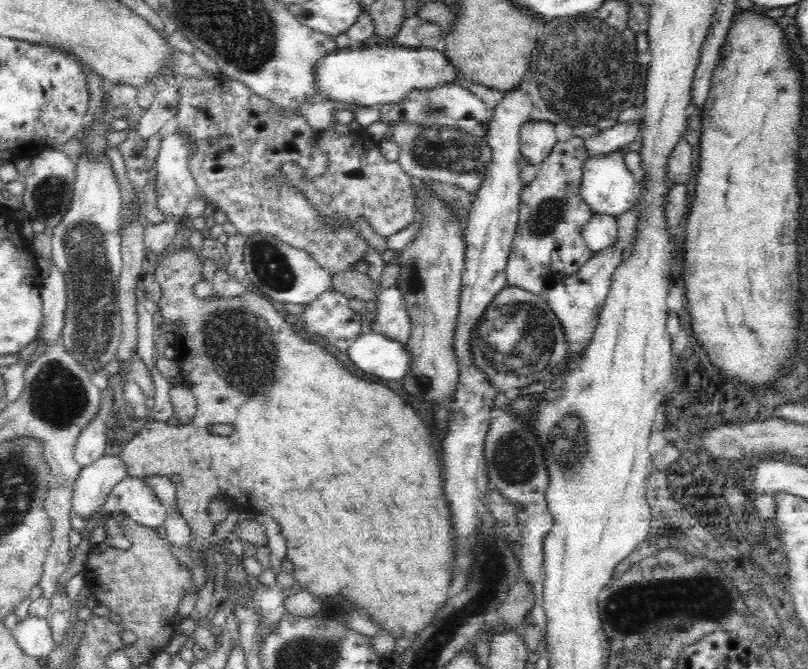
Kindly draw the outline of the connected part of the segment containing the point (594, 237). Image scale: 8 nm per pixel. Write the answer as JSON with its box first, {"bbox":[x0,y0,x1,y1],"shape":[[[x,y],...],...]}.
{"bbox":[583,213,617,254],"shape":[[[593,213],[583,226],[583,237],[588,249],[595,254],[616,243],[617,217]]]}

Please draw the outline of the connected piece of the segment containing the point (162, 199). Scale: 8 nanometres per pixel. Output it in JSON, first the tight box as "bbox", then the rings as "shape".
{"bbox":[155,133,196,220],"shape":[[[173,133],[161,140],[159,153],[155,162],[157,170],[155,184],[156,205],[158,205],[158,209],[160,209],[162,215],[167,216],[167,218],[181,220],[188,203],[196,195],[196,183],[190,174],[188,165],[186,165],[186,160],[188,160],[192,148],[194,148],[194,141],[190,141],[188,135],[180,137],[180,135]]]}

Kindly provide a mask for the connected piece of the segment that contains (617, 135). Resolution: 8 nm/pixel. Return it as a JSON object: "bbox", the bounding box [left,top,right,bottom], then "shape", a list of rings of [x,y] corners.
{"bbox":[585,120,639,158],"shape":[[[639,120],[618,122],[612,128],[603,130],[598,136],[585,138],[585,149],[589,154],[587,158],[619,149],[626,150],[627,146],[639,137],[639,130]]]}

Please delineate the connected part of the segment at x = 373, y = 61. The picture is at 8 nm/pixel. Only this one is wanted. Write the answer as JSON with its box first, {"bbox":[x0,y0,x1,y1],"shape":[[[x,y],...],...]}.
{"bbox":[315,44,459,107],"shape":[[[376,44],[361,49],[348,46],[319,60],[315,84],[320,94],[330,101],[373,107],[402,102],[412,92],[430,92],[445,84],[456,83],[459,73],[445,53],[434,48],[397,44]]]}

